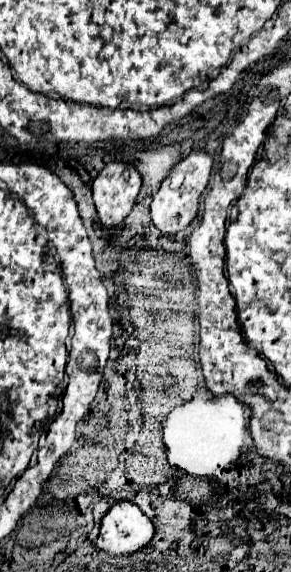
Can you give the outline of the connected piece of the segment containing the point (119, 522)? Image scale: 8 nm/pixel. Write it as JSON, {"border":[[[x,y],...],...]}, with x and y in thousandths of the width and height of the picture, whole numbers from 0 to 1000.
{"border":[[[440,872],[392,879],[351,904],[330,956],[378,970],[447,970],[529,939],[522,911]]]}

